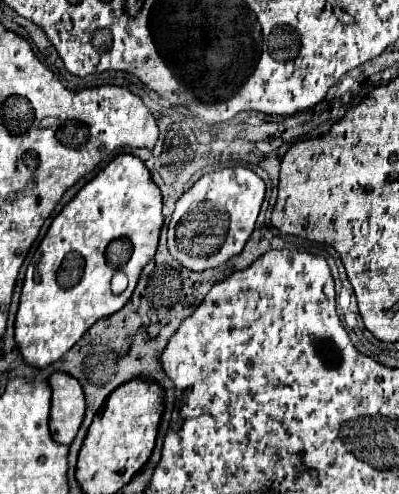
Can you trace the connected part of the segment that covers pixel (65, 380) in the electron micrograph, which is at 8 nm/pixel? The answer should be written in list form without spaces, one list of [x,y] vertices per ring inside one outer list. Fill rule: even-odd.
[[[54,372],[50,378],[52,410],[50,410],[50,434],[58,444],[70,444],[84,418],[84,394],[76,378],[70,374]]]

